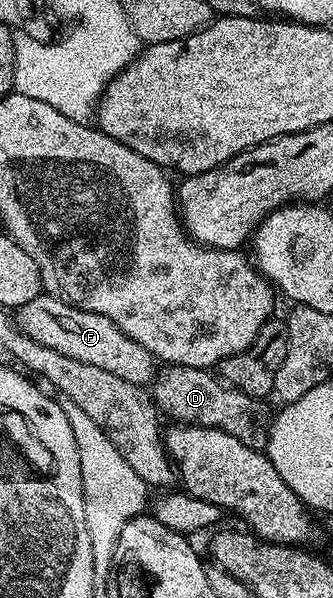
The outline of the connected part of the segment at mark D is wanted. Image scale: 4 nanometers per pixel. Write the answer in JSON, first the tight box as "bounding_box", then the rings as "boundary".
{"bounding_box":[150,364,272,450],"boundary":[[[165,364],[157,372],[151,386],[150,396],[159,412],[165,418],[182,425],[201,425],[211,429],[226,431],[226,435],[234,435],[238,443],[246,443],[246,447],[263,450],[268,443],[268,429],[272,425],[272,417],[263,400],[259,397],[251,397],[242,391],[238,391],[233,385],[226,385],[215,372],[206,369],[195,369],[185,365]]]}

